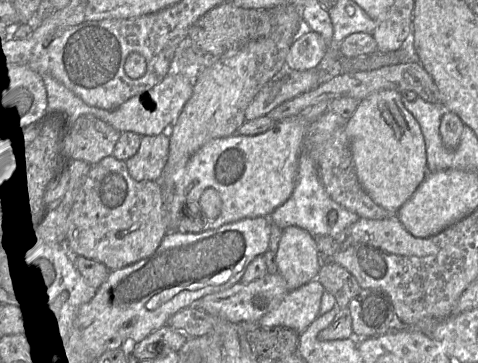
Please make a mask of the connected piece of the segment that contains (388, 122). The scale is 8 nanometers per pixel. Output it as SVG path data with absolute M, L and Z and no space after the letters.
M380 90L362 99L345 130L359 183L376 204L397 212L427 176L424 137L419 123L405 108L401 94Z

